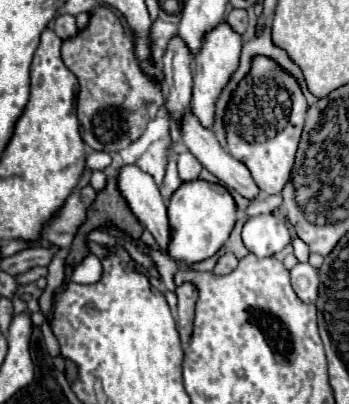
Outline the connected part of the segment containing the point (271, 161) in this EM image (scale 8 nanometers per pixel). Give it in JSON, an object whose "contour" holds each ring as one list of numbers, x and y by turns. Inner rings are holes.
{"contour":[[268,56,252,58,250,72,240,80,226,106,224,130,230,154,246,164,256,186,264,194,280,194,284,182,288,182,306,118,306,108,306,98,292,74,288,74]]}

